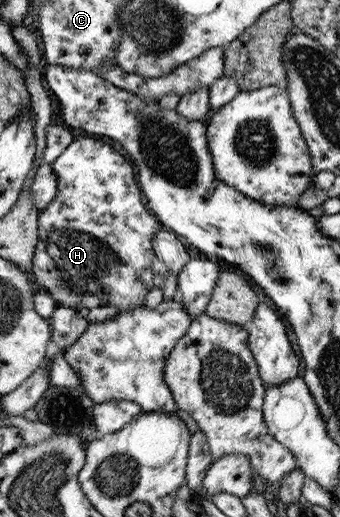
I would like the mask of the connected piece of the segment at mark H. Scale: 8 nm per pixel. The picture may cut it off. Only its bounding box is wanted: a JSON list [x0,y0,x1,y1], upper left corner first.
[31,136,164,323]

